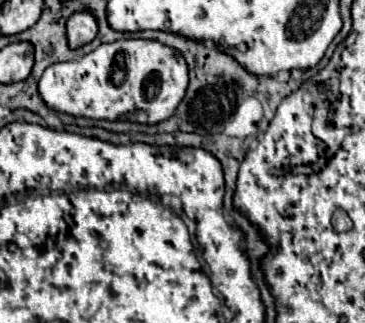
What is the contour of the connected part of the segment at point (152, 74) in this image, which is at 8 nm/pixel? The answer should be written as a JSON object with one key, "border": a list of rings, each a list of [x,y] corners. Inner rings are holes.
{"border":[[[117,40],[117,42],[113,42],[113,44],[101,44],[97,50],[93,50],[93,52],[87,54],[87,56],[83,56],[81,60],[75,60],[75,62],[59,62],[59,64],[49,66],[49,68],[43,72],[41,80],[39,80],[39,96],[41,96],[41,100],[45,102],[47,108],[57,110],[57,112],[65,112],[65,114],[75,116],[75,118],[117,120],[119,116],[123,116],[123,120],[129,118],[131,122],[139,122],[139,124],[159,124],[159,122],[163,122],[163,120],[167,120],[167,118],[173,116],[175,108],[179,106],[181,98],[185,96],[187,80],[189,80],[189,78],[187,78],[187,64],[185,64],[183,56],[181,56],[177,50],[167,48],[167,46],[163,46],[163,44],[159,44],[159,42],[153,42],[153,40]]]}

